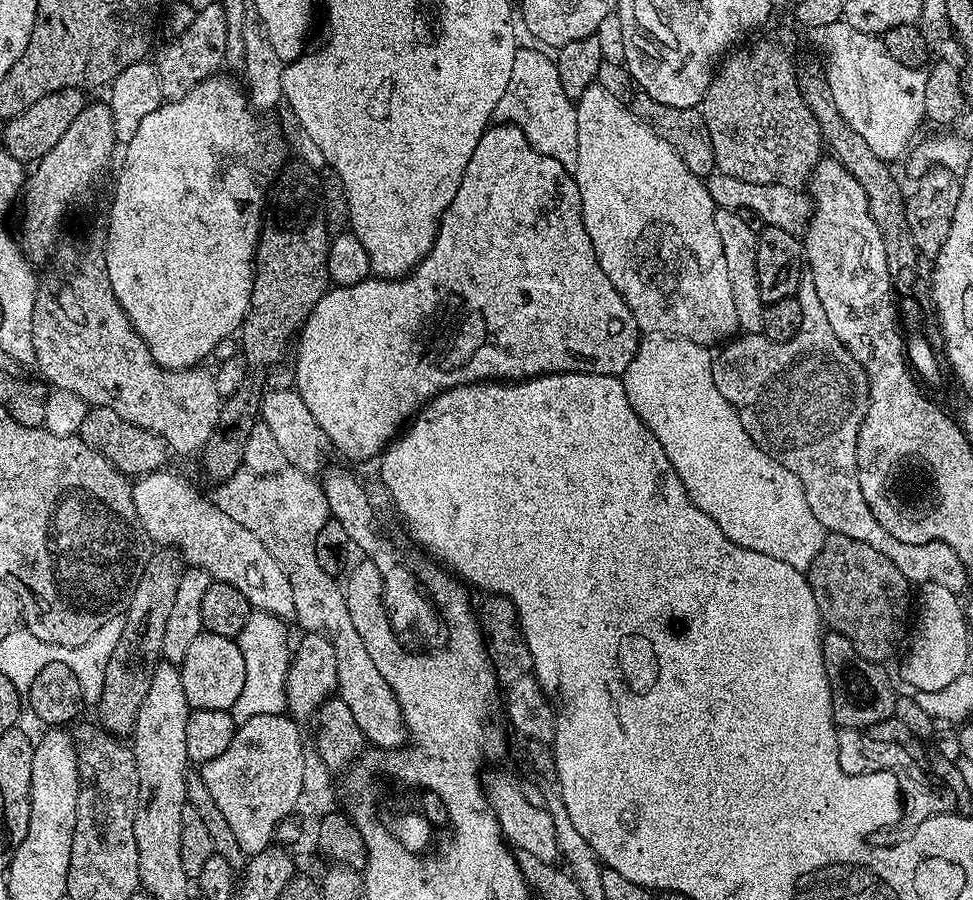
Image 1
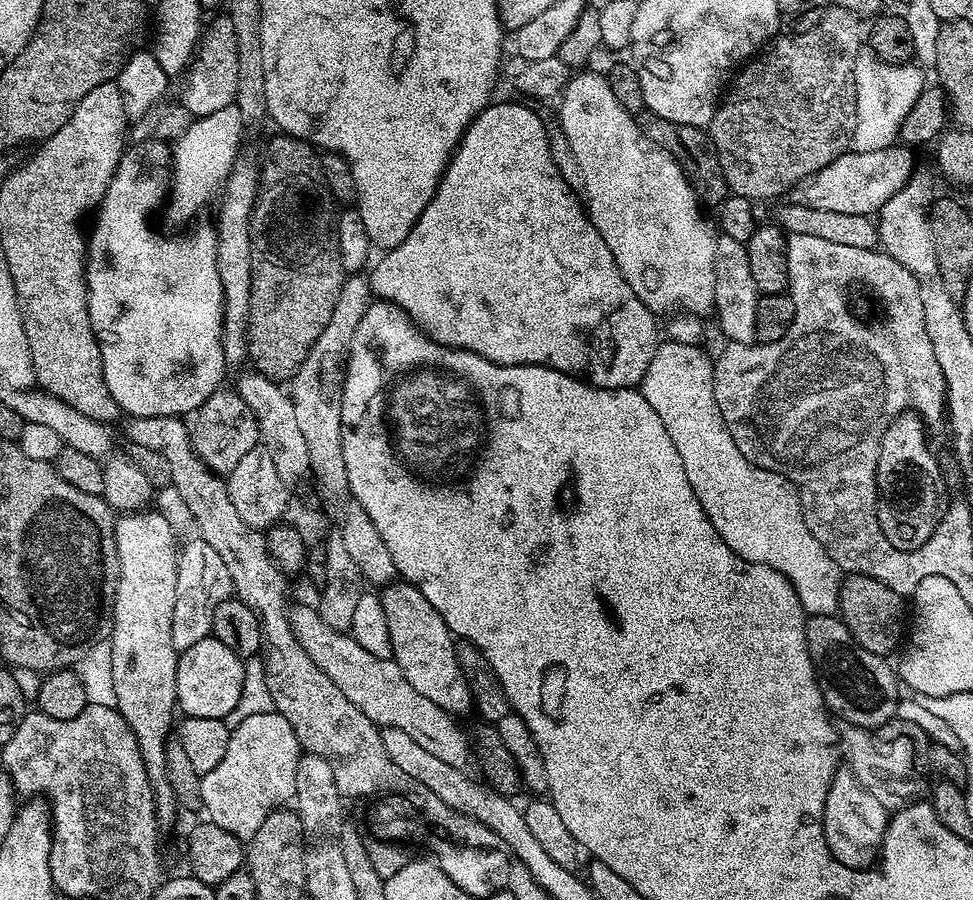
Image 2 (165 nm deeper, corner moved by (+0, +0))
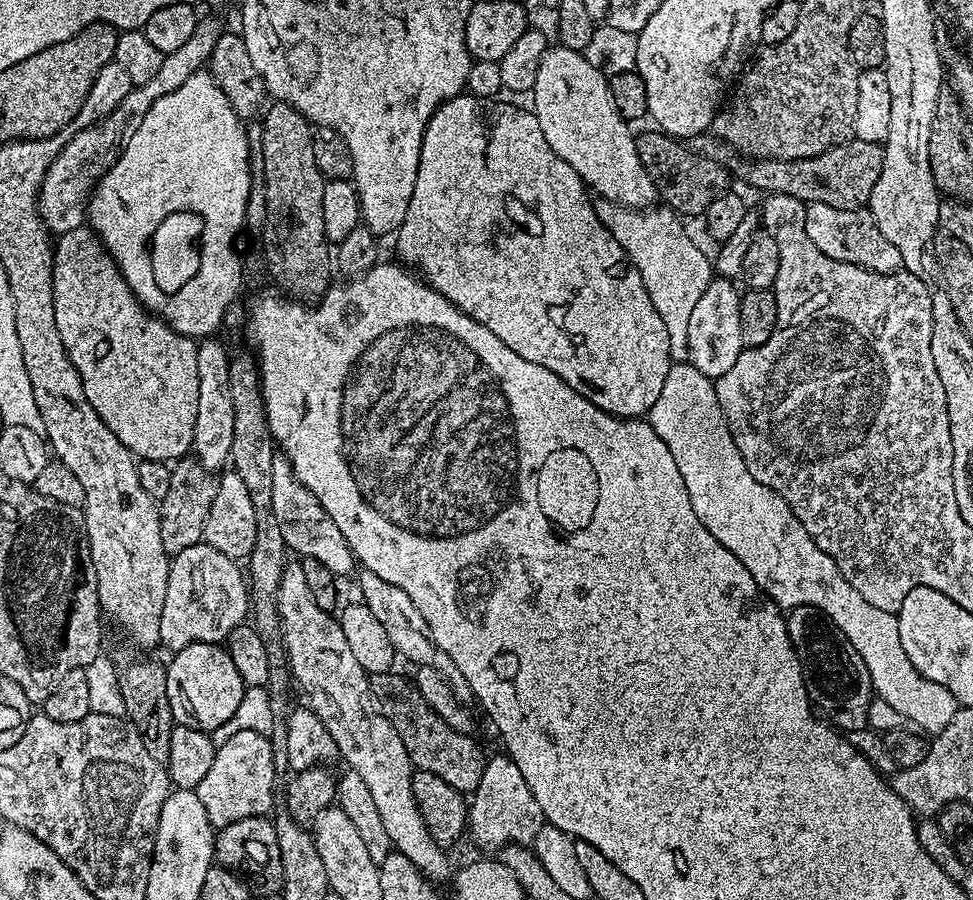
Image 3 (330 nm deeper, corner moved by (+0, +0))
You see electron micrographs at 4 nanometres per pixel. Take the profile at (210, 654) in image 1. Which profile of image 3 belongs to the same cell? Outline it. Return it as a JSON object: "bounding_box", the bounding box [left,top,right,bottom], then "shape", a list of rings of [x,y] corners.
{"bounding_box":[166,644,246,734],"shape":[[[191,644],[175,652],[171,659],[166,664],[166,698],[170,698],[173,721],[182,727],[192,727],[209,734],[222,726],[222,722],[230,722],[230,718],[234,718],[234,710],[238,710],[238,702],[242,702],[246,685],[227,647]]]}

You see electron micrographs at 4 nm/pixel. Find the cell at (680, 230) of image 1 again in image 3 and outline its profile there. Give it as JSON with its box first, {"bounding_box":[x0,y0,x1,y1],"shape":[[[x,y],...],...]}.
{"bounding_box":[530,46,657,209],"shape":[[[552,46],[540,59],[530,108],[536,113],[550,150],[572,167],[597,197],[647,209],[657,203],[656,183],[644,168],[642,158],[638,158],[636,136],[628,129],[629,121],[618,114],[608,82],[609,77],[586,62],[583,52]]]}

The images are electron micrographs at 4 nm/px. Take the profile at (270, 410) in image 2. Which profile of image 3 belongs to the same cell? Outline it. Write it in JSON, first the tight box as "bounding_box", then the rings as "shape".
{"bounding_box":[269,458,356,578],"shape":[[[277,458],[274,462],[273,493],[269,513],[282,531],[284,545],[289,551],[294,550],[301,555],[299,557],[322,562],[338,578],[344,578],[344,575],[356,567],[355,556],[342,537],[342,532],[338,526],[334,526],[333,519],[326,514],[312,492],[294,476],[291,464],[284,458]]]}

